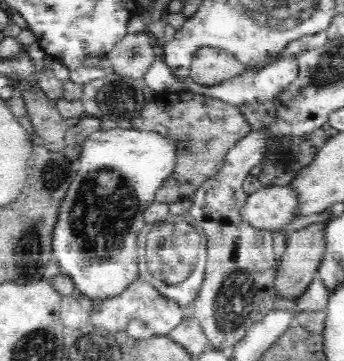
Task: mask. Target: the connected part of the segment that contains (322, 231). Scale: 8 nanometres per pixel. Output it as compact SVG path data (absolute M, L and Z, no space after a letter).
M328 218L318 223L310 224L300 230L287 234L286 251L278 262L276 274L276 290L281 297L297 298L303 295L303 292L309 288L313 282L317 268L320 268L324 262L325 250L327 244L327 226Z

